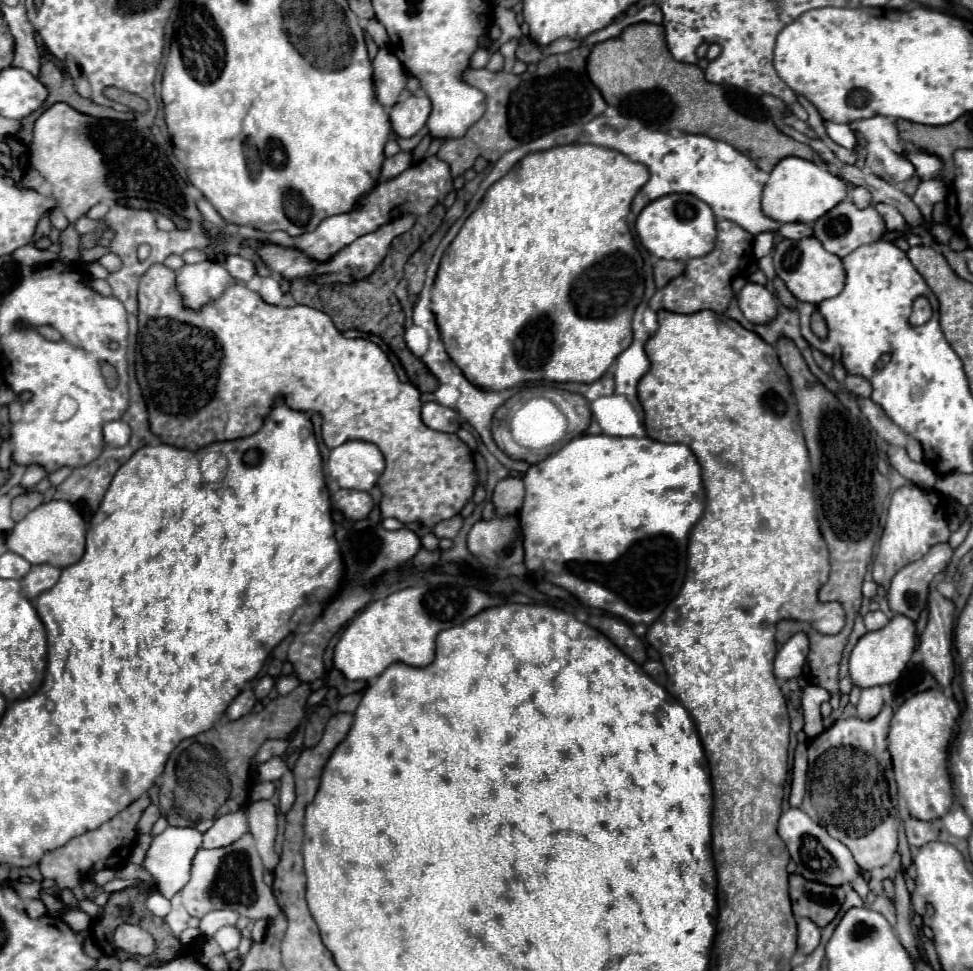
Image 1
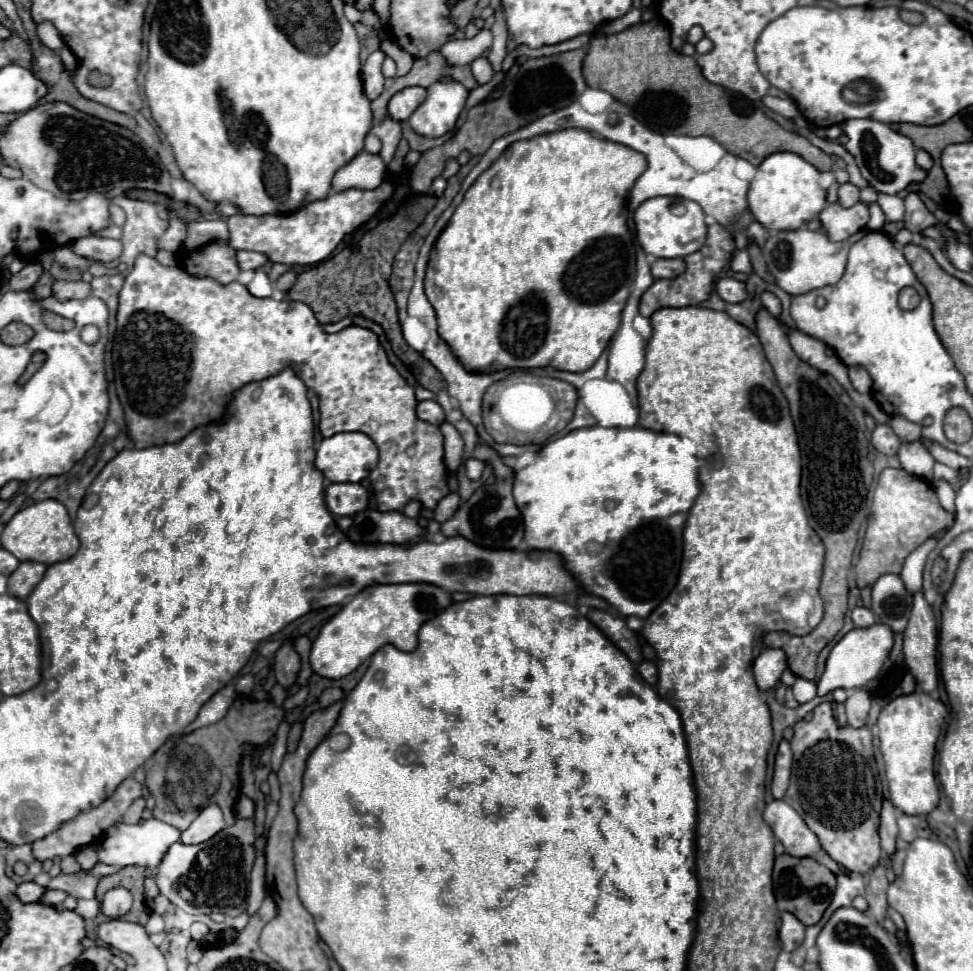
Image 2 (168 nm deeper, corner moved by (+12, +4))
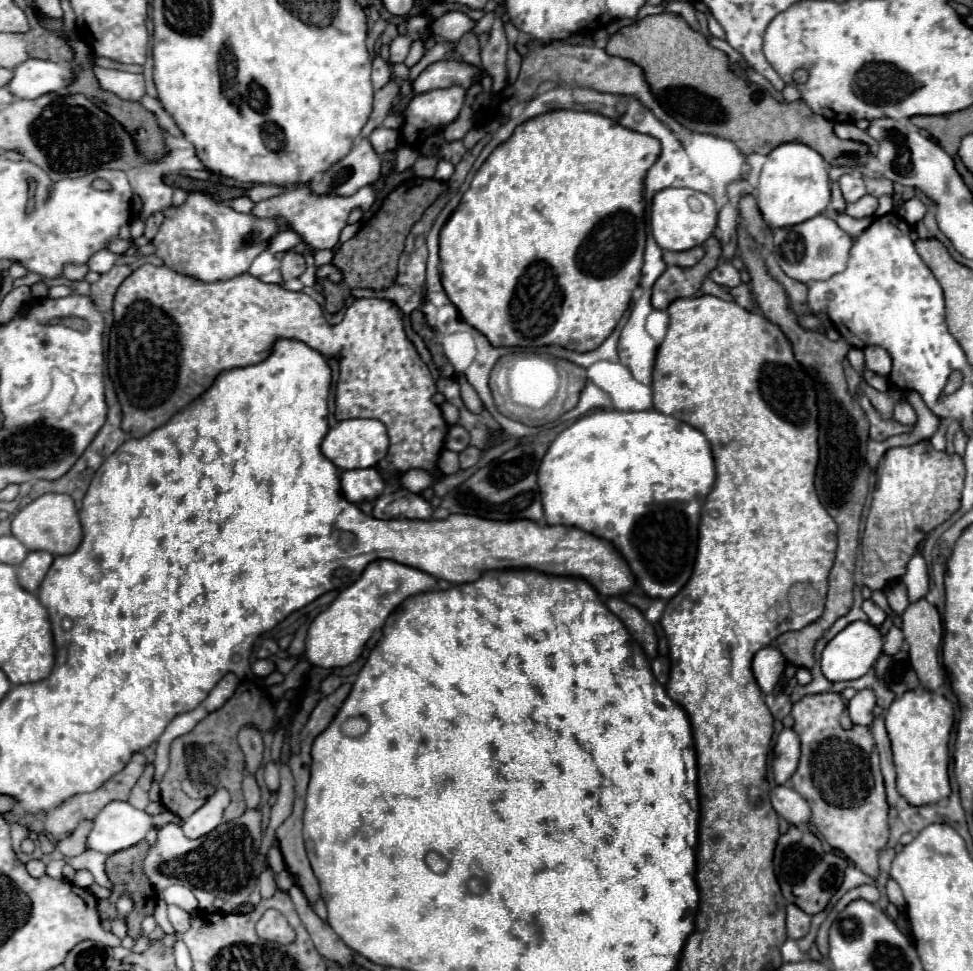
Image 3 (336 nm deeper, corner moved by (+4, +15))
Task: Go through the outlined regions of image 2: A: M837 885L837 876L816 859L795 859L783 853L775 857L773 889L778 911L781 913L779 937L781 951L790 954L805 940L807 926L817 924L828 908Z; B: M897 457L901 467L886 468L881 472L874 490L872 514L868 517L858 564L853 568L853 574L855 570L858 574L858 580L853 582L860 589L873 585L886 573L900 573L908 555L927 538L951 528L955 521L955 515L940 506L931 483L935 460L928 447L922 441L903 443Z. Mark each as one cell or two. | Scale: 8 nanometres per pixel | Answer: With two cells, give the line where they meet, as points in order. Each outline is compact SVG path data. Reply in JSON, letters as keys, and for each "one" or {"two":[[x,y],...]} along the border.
{"A":{"two":[[781,913],[783,911],[792,913],[806,926]]},"B":{"two":[[900,467],[915,476],[930,483]]}}

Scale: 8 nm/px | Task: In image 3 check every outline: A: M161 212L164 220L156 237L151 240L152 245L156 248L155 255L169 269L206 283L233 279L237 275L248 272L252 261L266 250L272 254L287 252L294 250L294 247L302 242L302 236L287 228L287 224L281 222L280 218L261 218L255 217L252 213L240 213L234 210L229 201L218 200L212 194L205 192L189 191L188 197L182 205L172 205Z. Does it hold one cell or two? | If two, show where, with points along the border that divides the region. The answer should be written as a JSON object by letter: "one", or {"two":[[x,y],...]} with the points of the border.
{"A":{"two":[[287,229],[280,230],[269,241],[267,249]]}}

